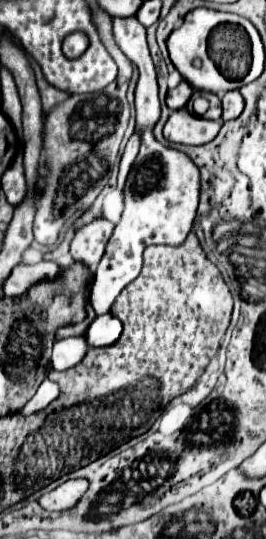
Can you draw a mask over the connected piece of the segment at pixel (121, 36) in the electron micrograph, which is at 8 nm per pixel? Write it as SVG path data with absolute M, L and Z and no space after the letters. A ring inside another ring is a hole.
M115 18L113 32L115 32L117 46L139 68L139 82L135 90L135 110L137 110L137 130L141 134L141 148L125 184L123 218L115 226L105 246L105 254L95 272L95 282L91 288L91 306L97 316L109 312L119 292L139 276L143 252L147 246L159 246L159 244L179 246L187 238L193 226L197 204L199 204L197 166L193 166L189 158L179 158L177 150L165 148L153 136L153 128L159 120L161 110L159 110L159 98L157 98L157 74L155 74L153 60L149 56L145 26L137 18Z

